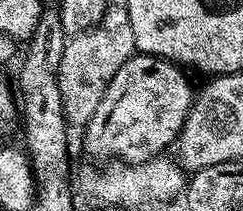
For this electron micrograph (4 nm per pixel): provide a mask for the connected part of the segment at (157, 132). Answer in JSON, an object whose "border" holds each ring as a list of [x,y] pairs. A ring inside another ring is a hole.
{"border":[[[135,54],[108,80],[108,88],[104,88],[104,96],[100,96],[100,104],[96,112],[92,112],[92,120],[84,128],[86,134],[82,142],[90,154],[95,154],[103,160],[117,160],[126,162],[129,166],[135,166],[149,158],[159,157],[165,146],[173,147],[178,135],[181,133],[182,125],[186,122],[186,116],[194,104],[196,86],[190,83],[191,75],[176,62],[169,62],[155,54]]]}

